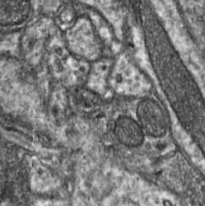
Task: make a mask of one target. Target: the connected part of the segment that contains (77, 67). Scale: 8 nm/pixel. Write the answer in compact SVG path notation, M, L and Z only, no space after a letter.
M57 24L50 30L44 63L54 83L59 83L70 91L85 86L91 63L70 53L63 29Z

